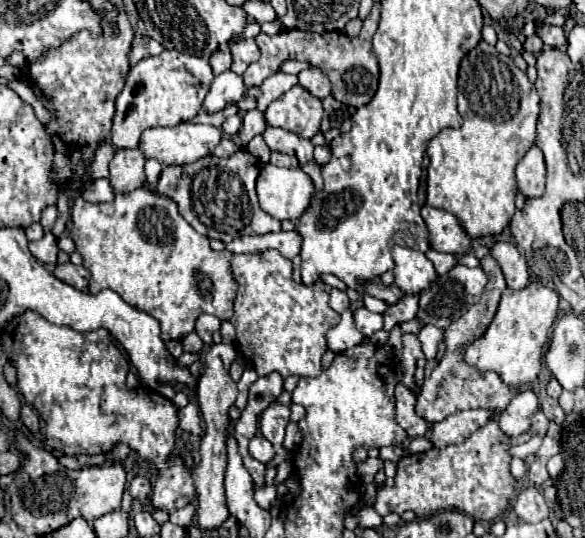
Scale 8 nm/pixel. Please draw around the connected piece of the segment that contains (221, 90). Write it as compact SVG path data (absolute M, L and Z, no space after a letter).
M224 71L220 75L214 77L204 101L202 101L202 109L206 113L218 113L224 107L238 103L244 97L244 81L240 75L236 75L234 71Z

